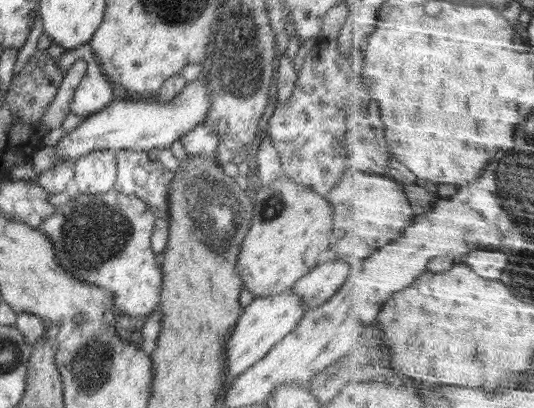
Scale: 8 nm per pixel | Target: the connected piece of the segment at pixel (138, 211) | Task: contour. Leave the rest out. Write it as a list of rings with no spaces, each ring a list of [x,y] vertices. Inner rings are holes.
[[[114,189],[99,195],[76,193],[71,204],[62,205],[43,222],[39,231],[50,238],[60,265],[76,279],[114,293],[115,313],[126,314],[138,323],[158,309],[162,295],[162,267],[156,261],[156,254],[151,248],[155,217],[140,198],[119,193]]]

